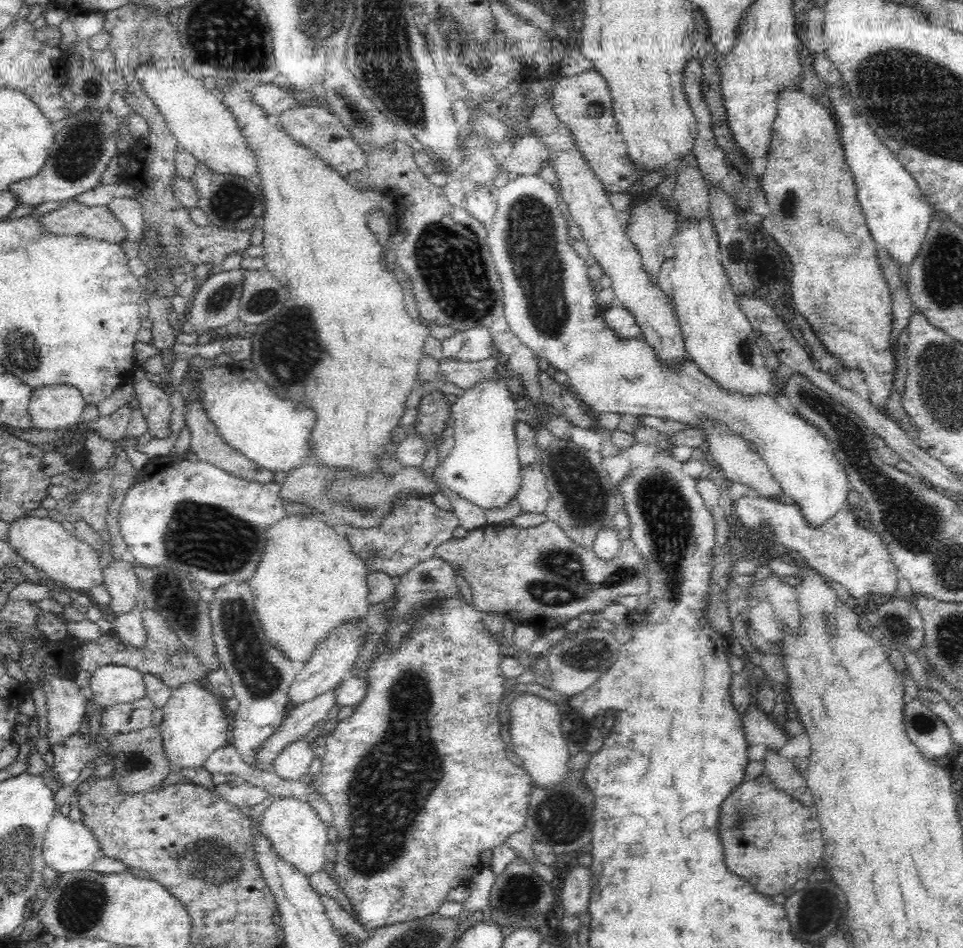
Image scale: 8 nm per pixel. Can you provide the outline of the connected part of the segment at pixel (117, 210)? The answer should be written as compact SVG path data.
M116 197L107 207L124 225L124 229L128 231L128 236L123 242L138 241L144 225L143 209L139 200L128 197Z

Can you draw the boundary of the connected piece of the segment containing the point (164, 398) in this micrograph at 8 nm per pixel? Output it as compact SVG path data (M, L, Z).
M148 379L134 380L133 385L136 400L148 425L148 432L154 438L169 438L172 433L169 426L172 411L171 395Z

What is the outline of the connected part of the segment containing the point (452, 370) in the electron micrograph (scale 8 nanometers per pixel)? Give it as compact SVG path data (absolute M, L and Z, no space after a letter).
M496 354L480 362L464 362L452 357L443 357L438 362L439 374L464 389L480 379L493 377L498 368Z

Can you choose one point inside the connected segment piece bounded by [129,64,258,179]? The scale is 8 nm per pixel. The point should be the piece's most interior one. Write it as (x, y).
(201, 124)

